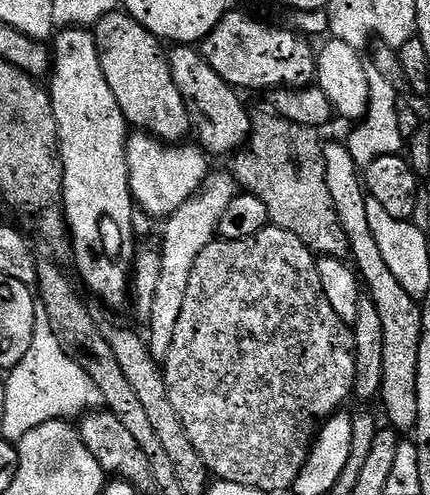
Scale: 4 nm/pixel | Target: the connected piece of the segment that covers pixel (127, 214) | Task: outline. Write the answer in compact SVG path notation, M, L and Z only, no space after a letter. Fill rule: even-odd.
M71 26L60 32L61 36L57 40L54 38L51 43L51 78L47 83L47 90L51 97L51 105L55 113L57 122L57 132L59 133L59 145L61 146L61 160L63 161L63 201L65 202L65 219L69 222L69 236L73 239L73 263L77 271L81 274L83 282L89 286L89 291L93 295L98 295L109 307L121 307L131 299L131 272L135 267L135 260L139 250L138 244L133 244L133 211L135 204L133 194L129 188L129 166L127 165L126 142L131 134L130 124L125 121L123 109L119 109L119 101L115 101L115 93L111 93L111 85L107 85L107 77L103 73L103 65L99 59L99 49L92 30L84 26Z

